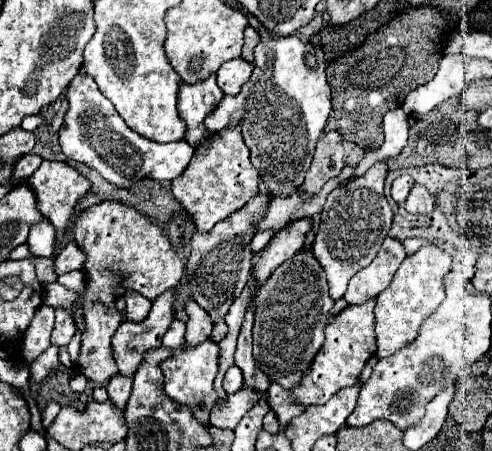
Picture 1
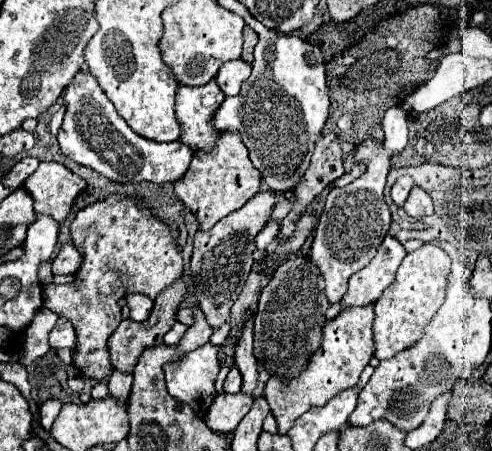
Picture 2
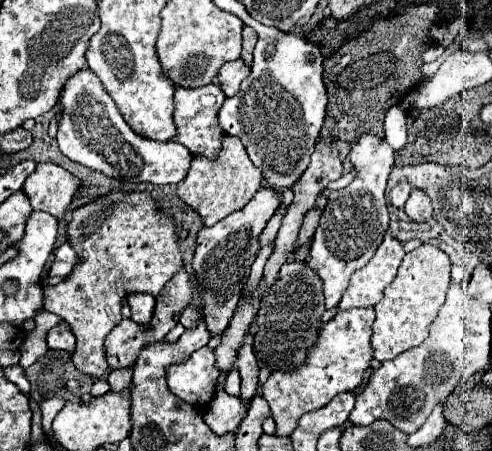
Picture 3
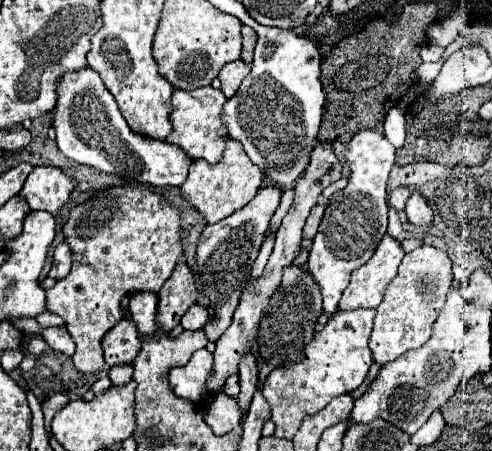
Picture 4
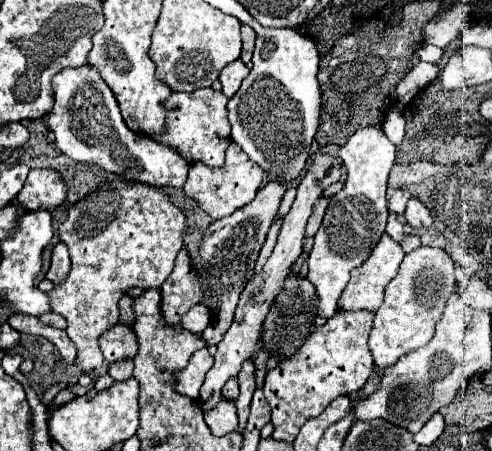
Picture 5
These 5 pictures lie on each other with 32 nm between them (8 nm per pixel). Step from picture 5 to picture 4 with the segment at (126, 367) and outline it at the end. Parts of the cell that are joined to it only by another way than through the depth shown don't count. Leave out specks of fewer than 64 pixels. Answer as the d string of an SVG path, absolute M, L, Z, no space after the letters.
M126 364L126 366L114 366L114 368L110 368L108 376L112 380L112 386L120 388L120 384L128 384L128 380L132 380L132 366L130 364Z

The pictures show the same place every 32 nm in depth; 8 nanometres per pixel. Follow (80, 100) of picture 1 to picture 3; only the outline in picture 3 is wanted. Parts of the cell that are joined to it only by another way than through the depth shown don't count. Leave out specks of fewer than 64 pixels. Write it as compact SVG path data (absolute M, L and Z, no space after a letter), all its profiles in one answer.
M88 68L76 72L62 88L62 122L56 138L64 156L122 182L178 184L184 180L192 160L192 154L178 142L166 142L168 146L164 146L162 142L138 136L122 120L114 100Z

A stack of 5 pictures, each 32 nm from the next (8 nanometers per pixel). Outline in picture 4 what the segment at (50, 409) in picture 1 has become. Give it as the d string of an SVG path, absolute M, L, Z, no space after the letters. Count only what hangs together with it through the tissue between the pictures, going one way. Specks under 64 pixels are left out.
M56 394L54 398L42 402L42 410L44 410L44 422L46 422L46 432L50 434L50 422L54 418L54 414L68 402L68 396L66 394Z

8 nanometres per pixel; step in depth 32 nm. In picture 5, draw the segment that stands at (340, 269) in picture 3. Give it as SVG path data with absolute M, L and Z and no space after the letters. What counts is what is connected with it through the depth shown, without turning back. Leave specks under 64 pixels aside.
M370 126L356 130L352 140L340 150L342 162L348 168L346 186L332 196L308 258L308 276L320 296L320 314L326 318L336 314L340 292L346 288L352 268L358 268L368 260L372 248L386 230L386 182L388 172L394 166L394 150L396 148L386 138L384 130Z

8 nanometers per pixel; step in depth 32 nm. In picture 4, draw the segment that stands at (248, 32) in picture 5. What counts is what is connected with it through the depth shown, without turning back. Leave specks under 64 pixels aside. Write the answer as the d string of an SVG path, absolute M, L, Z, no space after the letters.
M242 26L242 60L252 66L252 52L256 46L256 32L250 26Z

